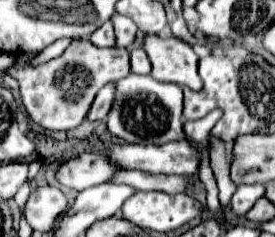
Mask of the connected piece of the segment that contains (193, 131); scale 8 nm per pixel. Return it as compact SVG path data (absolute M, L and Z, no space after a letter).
M213 109L211 113L207 113L205 117L201 119L195 119L195 121L185 121L185 133L187 137L191 137L193 141L199 141L199 143L205 143L211 129L215 127L215 123L221 119L221 109Z

